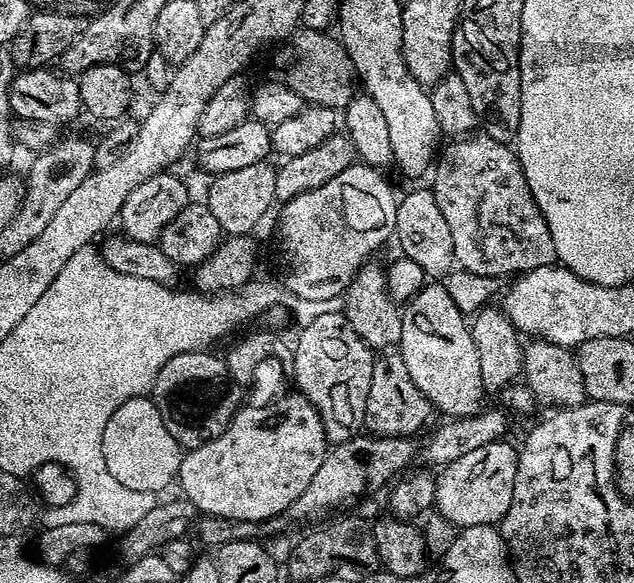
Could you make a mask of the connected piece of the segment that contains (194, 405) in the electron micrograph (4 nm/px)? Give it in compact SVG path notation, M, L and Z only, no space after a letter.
M208 350L174 354L158 370L152 383L150 397L158 408L162 422L181 449L191 450L218 438L228 429L232 416L241 407L240 393L220 356L211 356Z

